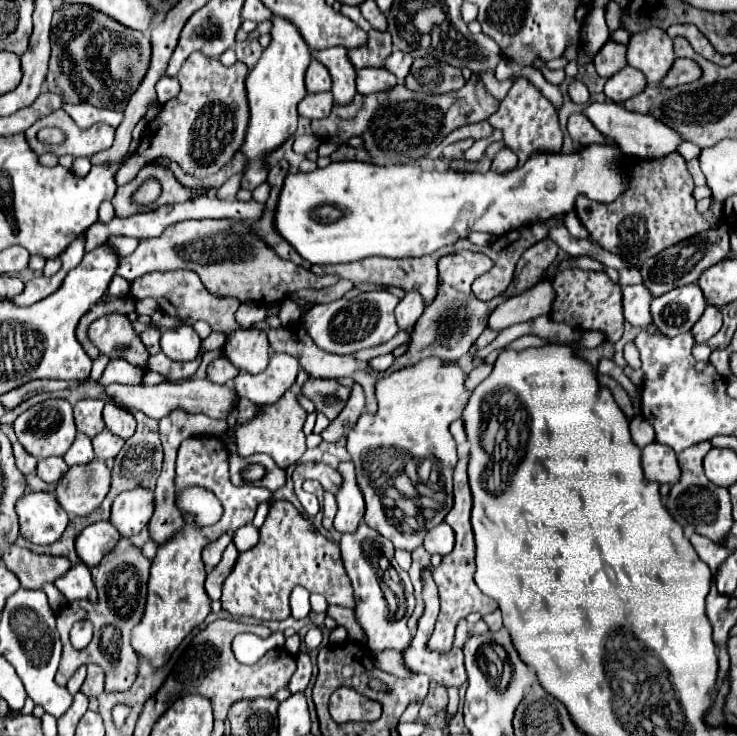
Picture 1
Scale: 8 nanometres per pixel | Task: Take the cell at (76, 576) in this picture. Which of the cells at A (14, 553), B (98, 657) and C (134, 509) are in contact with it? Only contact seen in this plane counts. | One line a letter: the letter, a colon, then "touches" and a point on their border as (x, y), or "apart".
A: touches (63, 574)
B: touches (94, 584)
C: apart

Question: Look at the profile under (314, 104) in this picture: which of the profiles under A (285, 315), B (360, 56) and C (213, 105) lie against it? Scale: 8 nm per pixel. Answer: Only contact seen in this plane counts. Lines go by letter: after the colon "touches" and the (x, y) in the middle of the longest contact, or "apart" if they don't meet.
A: apart
B: apart
C: apart

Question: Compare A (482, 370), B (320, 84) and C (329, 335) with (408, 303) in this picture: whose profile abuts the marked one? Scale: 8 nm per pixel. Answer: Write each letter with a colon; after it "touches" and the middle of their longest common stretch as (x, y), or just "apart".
A: apart
B: apart
C: touches (394, 315)

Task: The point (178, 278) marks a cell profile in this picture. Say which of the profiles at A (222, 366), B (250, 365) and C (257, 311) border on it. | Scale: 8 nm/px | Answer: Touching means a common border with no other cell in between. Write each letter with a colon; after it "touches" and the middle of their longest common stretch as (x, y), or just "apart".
A: apart
B: touches (234, 330)
C: touches (236, 317)

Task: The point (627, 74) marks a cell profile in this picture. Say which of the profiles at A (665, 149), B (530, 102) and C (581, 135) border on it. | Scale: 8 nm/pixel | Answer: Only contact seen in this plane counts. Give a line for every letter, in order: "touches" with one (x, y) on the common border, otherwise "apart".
A: touches (615, 102)
B: apart
C: apart

